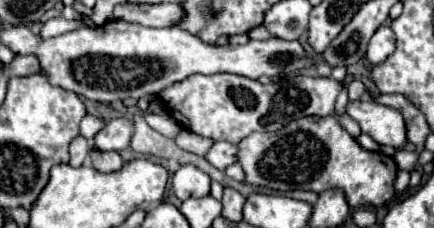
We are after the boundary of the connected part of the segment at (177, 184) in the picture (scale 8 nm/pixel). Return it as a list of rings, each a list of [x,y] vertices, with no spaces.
[[[192,164],[180,166],[178,172],[172,176],[172,190],[180,200],[208,196],[210,194],[210,176],[206,172],[200,172]]]

